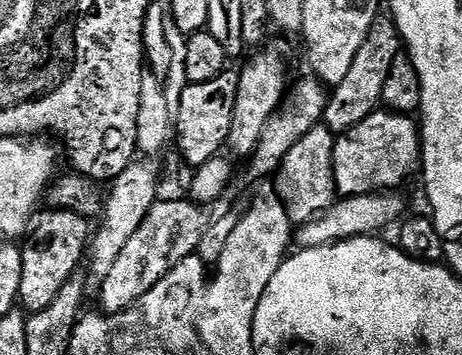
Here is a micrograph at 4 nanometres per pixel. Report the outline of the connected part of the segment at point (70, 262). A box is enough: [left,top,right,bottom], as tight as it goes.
[19,209,89,313]

